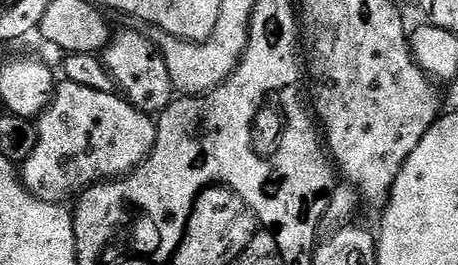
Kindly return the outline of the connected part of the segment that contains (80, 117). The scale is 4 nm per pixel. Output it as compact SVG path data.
M60 80L43 116L38 118L37 145L33 147L29 159L21 162L23 185L39 201L50 205L67 203L71 196L74 198L82 194L84 189L90 189L92 185L132 173L141 162L147 160L151 148L155 146L156 128L152 114L135 109L127 102L127 98L118 92L93 91L93 87L80 87L72 81Z

